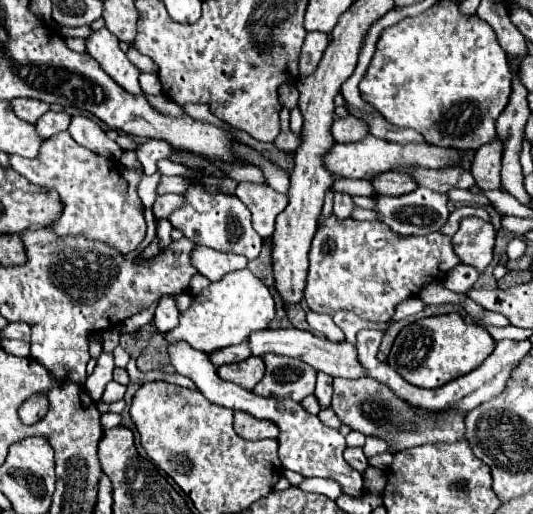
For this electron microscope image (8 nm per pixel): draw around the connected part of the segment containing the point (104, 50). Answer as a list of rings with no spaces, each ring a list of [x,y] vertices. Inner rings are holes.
[[[104,26],[86,38],[86,52],[102,66],[102,70],[130,94],[140,94],[140,70],[120,50],[118,38]]]

